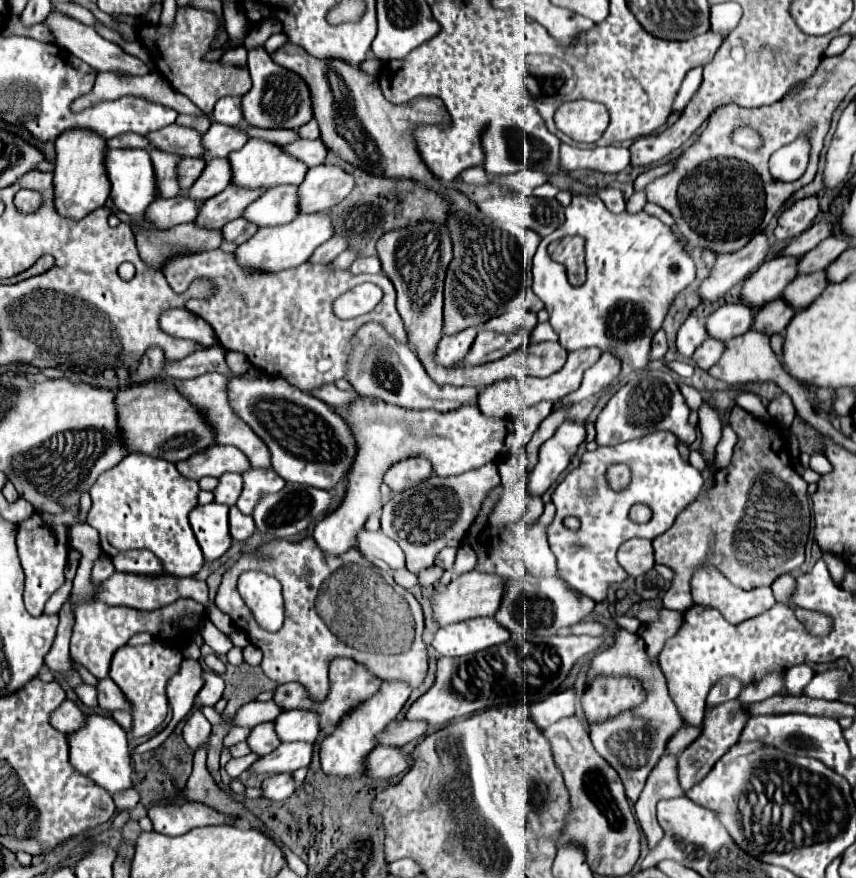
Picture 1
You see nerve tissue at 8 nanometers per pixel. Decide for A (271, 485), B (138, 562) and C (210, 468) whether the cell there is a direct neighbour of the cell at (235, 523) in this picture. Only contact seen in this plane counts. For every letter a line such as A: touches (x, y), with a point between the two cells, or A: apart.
A: touches (242, 512)
B: apart
C: apart

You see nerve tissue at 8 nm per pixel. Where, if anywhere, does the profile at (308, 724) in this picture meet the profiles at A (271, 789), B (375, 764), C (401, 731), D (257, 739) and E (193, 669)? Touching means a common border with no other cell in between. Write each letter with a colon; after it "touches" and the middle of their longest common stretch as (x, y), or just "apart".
A: apart
B: apart
C: apart
D: touches (276, 732)
E: apart

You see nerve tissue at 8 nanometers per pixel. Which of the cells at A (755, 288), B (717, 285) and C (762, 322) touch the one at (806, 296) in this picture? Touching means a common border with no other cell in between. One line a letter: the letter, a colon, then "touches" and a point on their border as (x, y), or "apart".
A: touches (788, 285)
B: apart
C: touches (789, 303)

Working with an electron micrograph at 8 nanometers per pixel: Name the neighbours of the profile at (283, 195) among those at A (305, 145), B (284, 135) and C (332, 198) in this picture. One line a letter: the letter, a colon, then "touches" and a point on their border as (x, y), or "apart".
A: apart
B: apart
C: touches (298, 199)

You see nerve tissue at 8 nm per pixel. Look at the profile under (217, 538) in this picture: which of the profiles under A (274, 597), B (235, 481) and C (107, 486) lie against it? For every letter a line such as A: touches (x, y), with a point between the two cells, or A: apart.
A: apart
B: touches (222, 504)
C: touches (194, 534)

